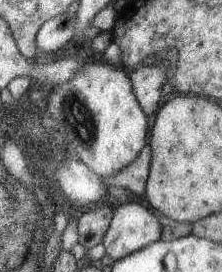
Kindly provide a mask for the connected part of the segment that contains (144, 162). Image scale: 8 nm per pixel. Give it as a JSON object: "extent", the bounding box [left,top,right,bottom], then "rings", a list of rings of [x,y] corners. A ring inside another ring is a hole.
{"extent":[104,144,152,196],"rings":[[[148,144],[141,149],[139,156],[136,157],[130,165],[122,169],[115,176],[105,177],[104,184],[106,186],[118,186],[129,189],[139,196],[147,193],[148,180],[151,170],[152,148]]]}

